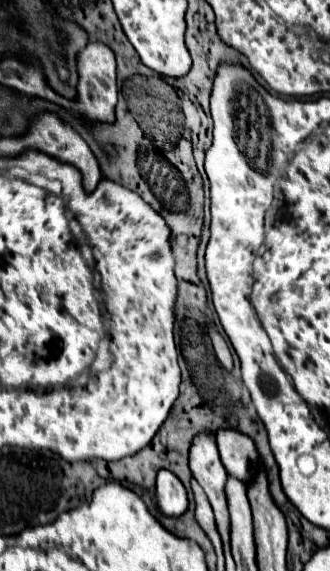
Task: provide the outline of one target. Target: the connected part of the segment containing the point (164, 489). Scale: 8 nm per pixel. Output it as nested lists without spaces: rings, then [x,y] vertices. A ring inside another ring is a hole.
[[[168,470],[158,472],[156,480],[156,498],[158,498],[158,510],[164,516],[180,516],[188,508],[188,494],[182,482]]]

